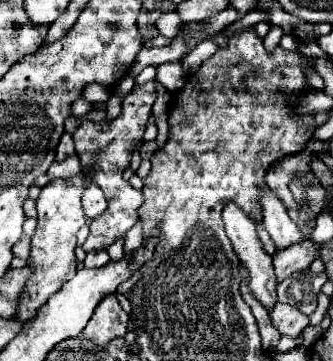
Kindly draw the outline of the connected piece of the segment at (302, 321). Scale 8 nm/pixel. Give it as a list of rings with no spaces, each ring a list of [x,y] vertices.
[[[278,303],[270,311],[270,319],[282,335],[290,335],[290,337],[298,337],[310,323],[310,319],[304,313],[300,313],[296,307],[284,305],[284,303]]]

